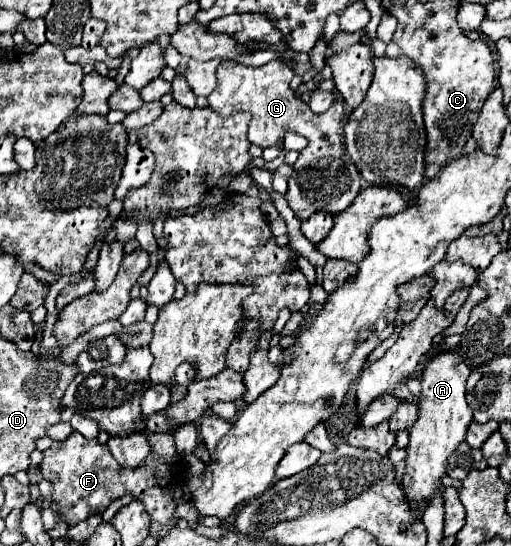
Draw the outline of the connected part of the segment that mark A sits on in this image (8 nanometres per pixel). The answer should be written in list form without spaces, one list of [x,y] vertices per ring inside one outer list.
[[[453,350],[439,352],[425,362],[421,374],[419,418],[409,434],[407,472],[403,476],[403,488],[413,508],[417,508],[421,500],[431,500],[435,488],[441,486],[441,478],[447,474],[447,458],[455,452],[459,442],[465,440],[467,426],[473,420],[473,412],[465,400],[465,382],[469,374],[469,364],[459,352]]]

